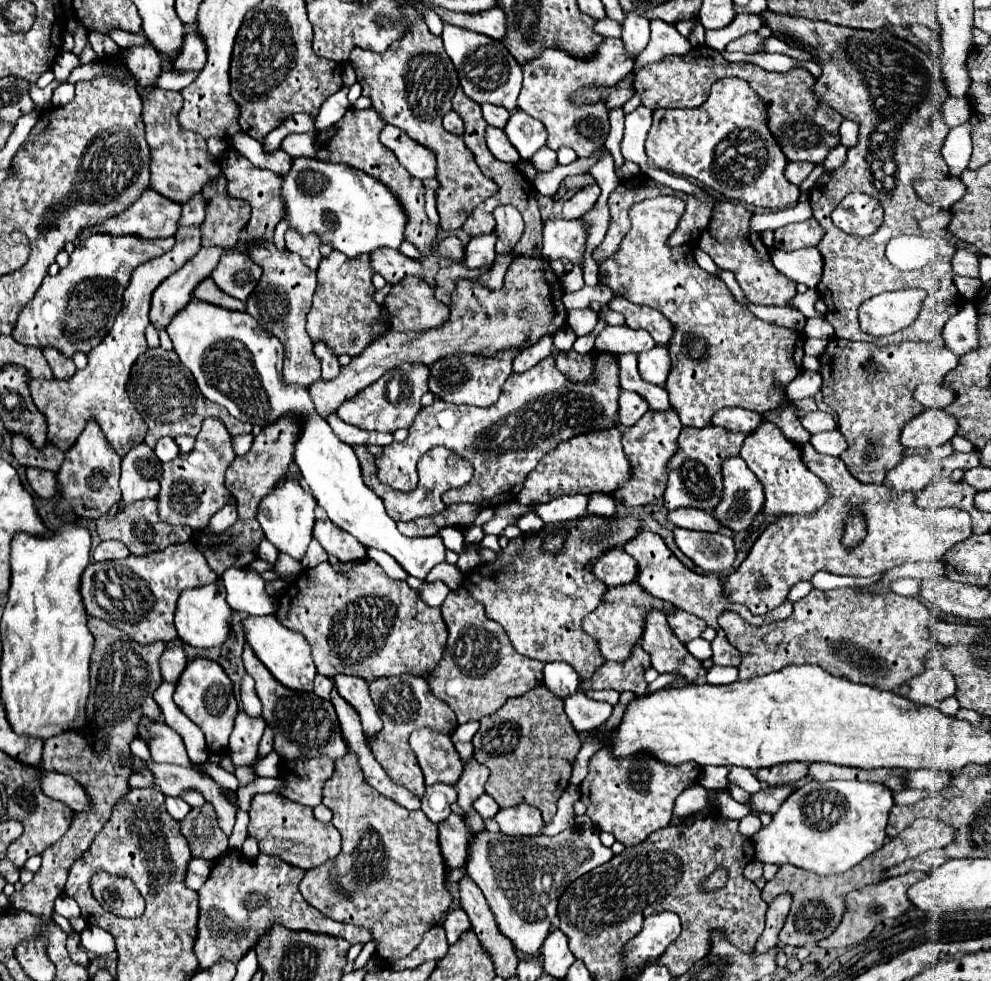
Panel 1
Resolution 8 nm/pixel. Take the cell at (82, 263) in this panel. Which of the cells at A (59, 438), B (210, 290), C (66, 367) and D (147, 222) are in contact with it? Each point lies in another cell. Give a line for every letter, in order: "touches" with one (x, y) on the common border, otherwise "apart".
A: touches (125, 289)
B: apart
C: touches (58, 350)
D: touches (127, 233)

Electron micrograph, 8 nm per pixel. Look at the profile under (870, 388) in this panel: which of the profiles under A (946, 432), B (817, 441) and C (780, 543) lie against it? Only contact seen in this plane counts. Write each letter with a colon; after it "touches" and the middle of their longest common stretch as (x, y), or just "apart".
A: touches (903, 426)
B: touches (845, 440)
C: touches (855, 477)

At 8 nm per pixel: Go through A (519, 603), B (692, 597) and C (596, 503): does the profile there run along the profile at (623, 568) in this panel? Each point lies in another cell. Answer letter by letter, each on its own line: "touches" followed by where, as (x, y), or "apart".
A: touches (596, 559)
B: touches (633, 559)
C: apart

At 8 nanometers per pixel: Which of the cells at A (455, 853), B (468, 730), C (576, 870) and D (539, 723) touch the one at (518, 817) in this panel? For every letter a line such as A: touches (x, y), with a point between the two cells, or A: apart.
A: apart
B: apart
C: touches (518, 835)
D: touches (529, 805)

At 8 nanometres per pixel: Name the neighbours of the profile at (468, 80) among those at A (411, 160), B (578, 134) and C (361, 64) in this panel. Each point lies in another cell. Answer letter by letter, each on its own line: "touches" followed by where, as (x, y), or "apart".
A: apart
B: touches (521, 86)
C: touches (451, 60)

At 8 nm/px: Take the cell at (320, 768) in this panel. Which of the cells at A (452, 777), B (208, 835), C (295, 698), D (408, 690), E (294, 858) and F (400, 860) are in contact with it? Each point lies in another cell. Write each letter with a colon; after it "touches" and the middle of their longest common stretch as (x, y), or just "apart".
A: apart
B: apart
C: touches (309, 758)
D: apart
E: touches (295, 801)
F: touches (327, 780)

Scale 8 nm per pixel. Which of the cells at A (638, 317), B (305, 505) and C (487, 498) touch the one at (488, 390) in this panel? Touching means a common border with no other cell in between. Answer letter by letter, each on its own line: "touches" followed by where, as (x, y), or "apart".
A: apart
B: apart
C: touches (477, 405)

